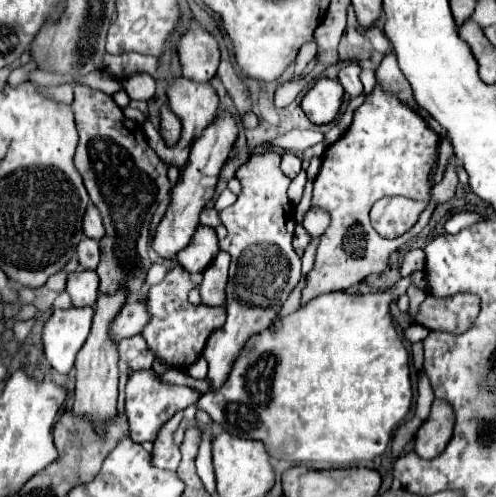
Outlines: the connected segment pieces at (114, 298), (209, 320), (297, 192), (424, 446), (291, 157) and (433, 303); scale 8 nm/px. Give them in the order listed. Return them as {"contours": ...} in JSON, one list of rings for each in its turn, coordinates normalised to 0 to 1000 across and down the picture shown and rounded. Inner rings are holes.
{"contours":[[[[236,581],[228,594],[204,590],[192,614],[192,638],[183,670],[155,710],[151,742],[155,742],[155,779],[151,779],[151,807],[147,807],[147,831],[171,835],[188,843],[192,851],[208,851],[236,835],[236,686],[224,682],[224,650],[240,634],[244,618],[256,610],[260,594],[252,581]]],[[[369,537],[345,541],[333,561],[300,581],[296,618],[304,630],[304,646],[288,662],[288,678],[300,702],[325,726],[353,734],[361,742],[377,742],[405,714],[417,678],[454,650],[454,616],[425,618],[417,614],[385,614],[377,606],[381,581],[393,577],[381,565],[381,549]]],[[[607,344],[583,372],[583,400],[599,412],[611,396],[611,380],[615,380],[615,368],[619,368],[619,356],[615,356],[615,344]]],[[[877,803],[869,815],[865,843],[845,859],[837,875],[837,907],[853,924],[881,920],[909,887],[913,859],[917,859],[913,819],[905,819],[901,807]]],[[[583,304],[571,308],[571,316],[567,316],[567,344],[591,360],[607,344],[607,316],[599,316],[595,308],[583,308]]],[[[921,590],[909,598],[873,598],[849,610],[837,646],[861,662],[889,662],[901,670],[938,670],[966,634],[966,602],[954,590]]]]}

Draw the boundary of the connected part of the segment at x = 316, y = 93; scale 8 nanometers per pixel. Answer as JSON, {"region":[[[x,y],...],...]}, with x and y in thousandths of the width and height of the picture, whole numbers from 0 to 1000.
{"region":[[[647,155],[611,195],[607,219],[627,247],[655,252],[679,235],[688,207],[692,207],[692,175],[671,159]]]}

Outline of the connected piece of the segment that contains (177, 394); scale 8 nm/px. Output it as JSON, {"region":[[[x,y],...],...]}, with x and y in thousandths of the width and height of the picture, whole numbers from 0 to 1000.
{"region":[[[308,742],[268,746],[256,767],[256,843],[264,859],[264,883],[272,891],[313,887],[313,875],[333,855],[333,847],[341,847],[357,827],[369,827],[381,815],[393,815],[397,803],[401,799],[385,779],[333,771]]]}

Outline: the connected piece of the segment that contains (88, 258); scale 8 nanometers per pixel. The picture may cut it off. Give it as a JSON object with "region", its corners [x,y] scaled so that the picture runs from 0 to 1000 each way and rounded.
{"region":[[[179,477],[163,481],[163,489],[155,493],[155,509],[159,509],[159,533],[167,541],[192,541],[200,529],[200,485],[188,485]]]}

